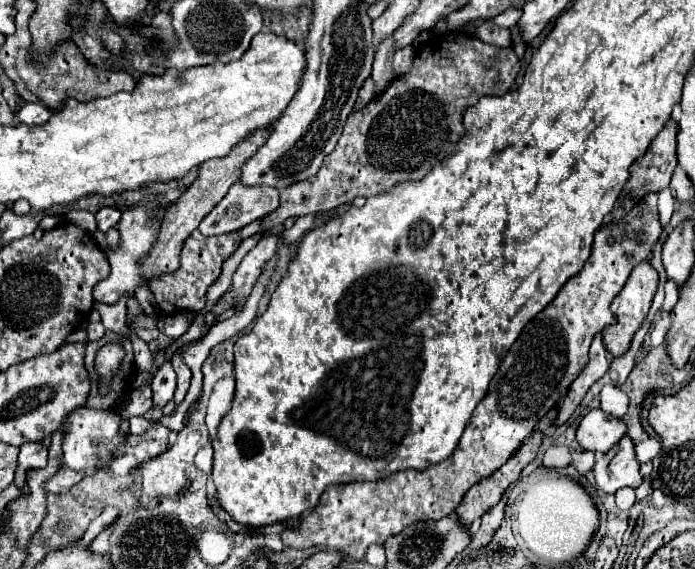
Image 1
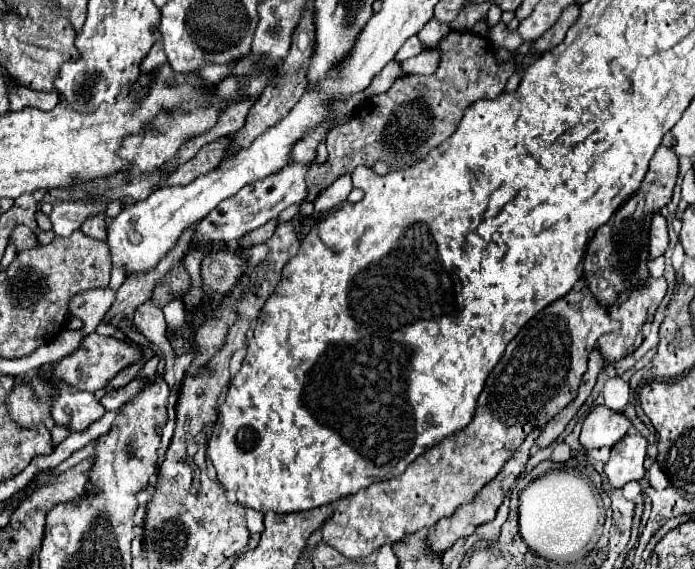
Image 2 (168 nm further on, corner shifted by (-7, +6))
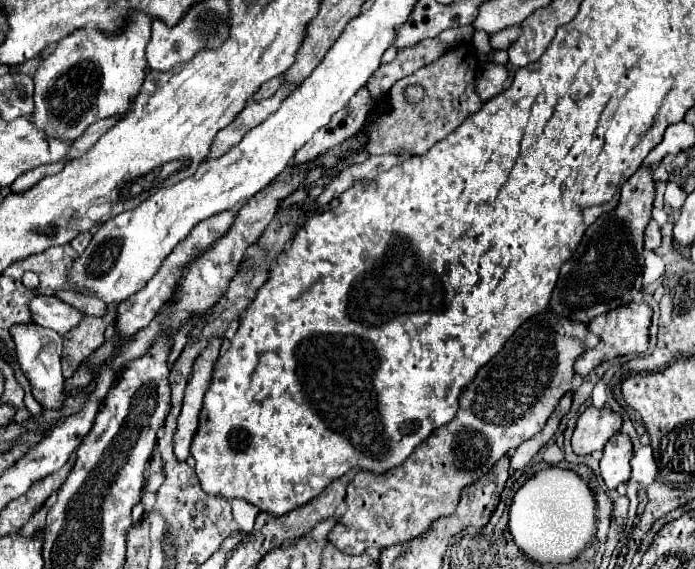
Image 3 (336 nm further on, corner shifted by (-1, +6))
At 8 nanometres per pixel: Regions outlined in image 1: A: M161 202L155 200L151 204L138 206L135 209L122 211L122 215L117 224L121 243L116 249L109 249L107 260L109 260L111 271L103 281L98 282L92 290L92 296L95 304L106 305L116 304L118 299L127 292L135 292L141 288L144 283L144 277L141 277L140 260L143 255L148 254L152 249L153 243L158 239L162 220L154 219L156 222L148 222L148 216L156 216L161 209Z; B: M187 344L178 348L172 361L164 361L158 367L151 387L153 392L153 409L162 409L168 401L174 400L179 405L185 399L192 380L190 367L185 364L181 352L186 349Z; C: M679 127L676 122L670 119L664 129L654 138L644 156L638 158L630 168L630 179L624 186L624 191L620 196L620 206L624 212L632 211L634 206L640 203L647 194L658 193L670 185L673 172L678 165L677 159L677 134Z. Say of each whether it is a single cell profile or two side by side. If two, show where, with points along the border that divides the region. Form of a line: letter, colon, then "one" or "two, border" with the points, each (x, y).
A: one
B: two, border (171, 362), (176, 375), (176, 387), (173, 398)
C: one

